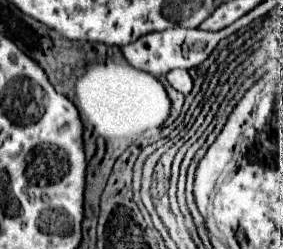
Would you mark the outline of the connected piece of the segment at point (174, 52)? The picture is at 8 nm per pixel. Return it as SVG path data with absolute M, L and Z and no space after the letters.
M166 29L158 33L148 33L138 41L122 47L124 57L136 69L148 71L152 75L166 75L172 69L192 69L204 61L204 31L202 29Z

